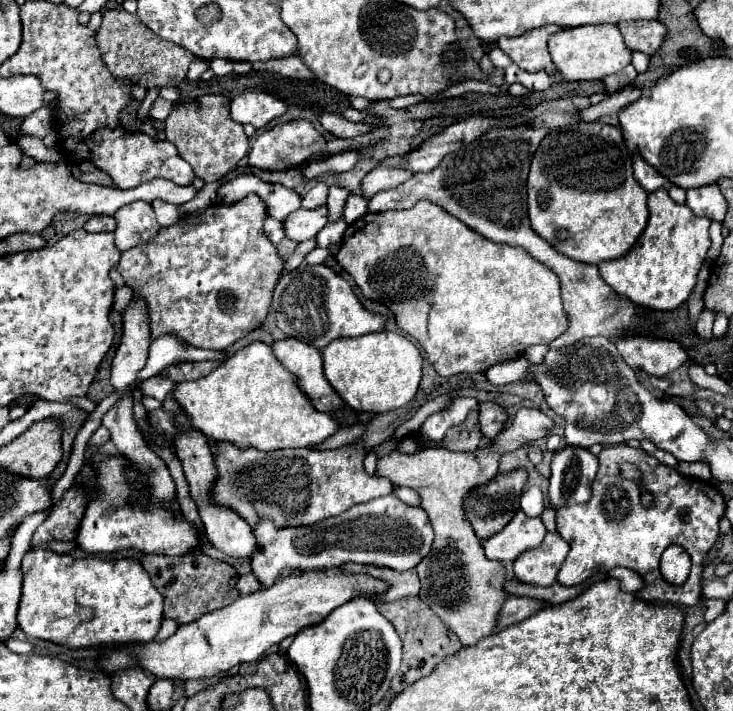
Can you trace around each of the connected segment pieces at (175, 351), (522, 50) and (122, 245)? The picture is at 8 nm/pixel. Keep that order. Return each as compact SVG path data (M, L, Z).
M166 335L160 337L158 341L152 341L150 345L150 353L148 353L148 371L150 377L156 375L160 369L170 367L176 361L208 361L208 359L226 359L224 353L220 351L204 351L204 349L192 349L192 347L184 347L184 343L180 343L180 339L176 339L174 335Z
M538 27L520 37L502 37L498 47L524 71L550 71L556 81L562 81L560 73L554 69L554 63L548 55L548 35L560 31L558 27Z
M144 201L124 205L122 209L118 209L114 213L114 219L116 219L114 245L120 253L124 253L140 243L146 243L160 229L152 207L148 207L148 203L144 203Z

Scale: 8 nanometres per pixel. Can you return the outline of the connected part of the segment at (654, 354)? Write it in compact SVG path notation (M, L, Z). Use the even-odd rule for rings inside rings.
M634 337L620 339L616 347L632 369L640 369L646 375L656 377L664 377L688 361L688 351L678 341Z

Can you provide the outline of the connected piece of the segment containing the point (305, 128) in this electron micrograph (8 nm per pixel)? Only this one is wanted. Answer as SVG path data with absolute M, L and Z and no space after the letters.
M294 119L288 123L280 123L262 135L254 139L254 145L248 153L248 165L256 169L268 169L268 171L288 171L300 167L304 161L312 159L312 155L326 151L326 139L312 127L310 121Z

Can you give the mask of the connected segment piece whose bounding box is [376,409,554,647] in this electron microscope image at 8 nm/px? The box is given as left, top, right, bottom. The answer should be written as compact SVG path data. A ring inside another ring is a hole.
M520 409L506 431L500 433L498 439L486 449L454 453L444 447L432 447L418 455L392 451L388 457L378 461L376 475L386 477L396 485L408 485L422 497L422 509L428 513L436 537L428 557L416 565L422 583L418 595L442 619L442 623L458 635L462 647L474 647L482 637L496 631L500 607L504 605L504 599L508 599L504 589L506 569L500 561L490 561L484 555L482 541L464 519L464 499L468 497L468 491L474 491L496 475L500 453L514 451L524 443L548 437L552 427L554 421L542 411Z

